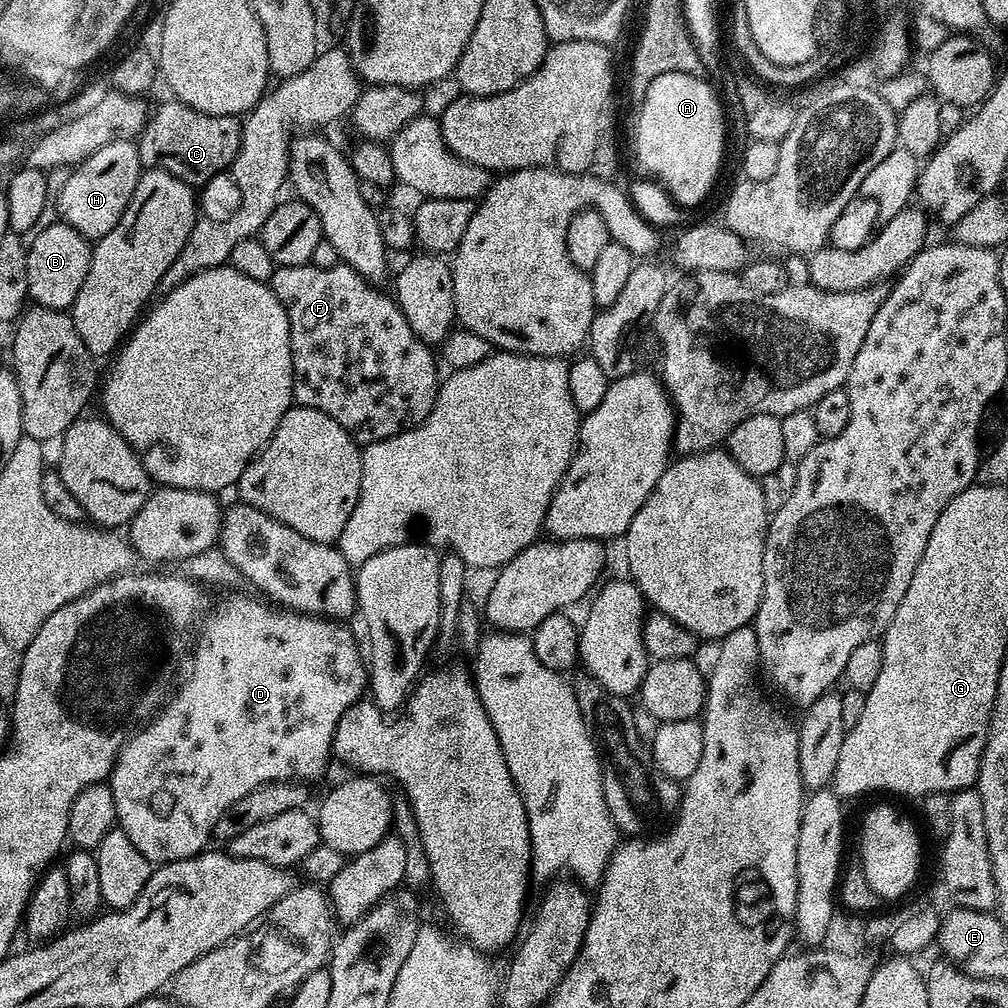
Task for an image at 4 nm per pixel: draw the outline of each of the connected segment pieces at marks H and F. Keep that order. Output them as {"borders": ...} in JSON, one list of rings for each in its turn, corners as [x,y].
{"borders":[[[[116,140],[89,157],[68,172],[68,180],[58,189],[54,204],[63,223],[69,224],[89,242],[101,240],[122,218],[130,198],[140,181],[142,165],[140,155],[132,140]]],[[[311,262],[302,266],[277,267],[270,287],[284,303],[290,322],[292,351],[292,398],[299,407],[322,410],[352,435],[357,444],[373,444],[396,436],[405,428],[422,423],[436,401],[438,376],[433,349],[410,330],[395,299],[373,286],[343,262],[319,268]]]]}

